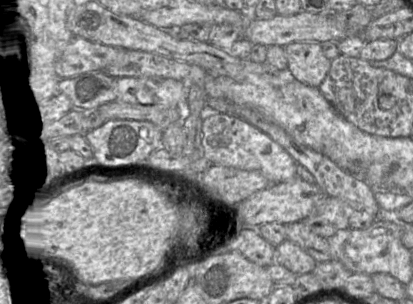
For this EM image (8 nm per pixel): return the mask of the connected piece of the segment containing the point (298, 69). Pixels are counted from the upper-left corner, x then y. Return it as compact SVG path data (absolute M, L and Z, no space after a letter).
M293 42L285 46L284 51L289 73L301 83L318 88L331 66L321 43Z

